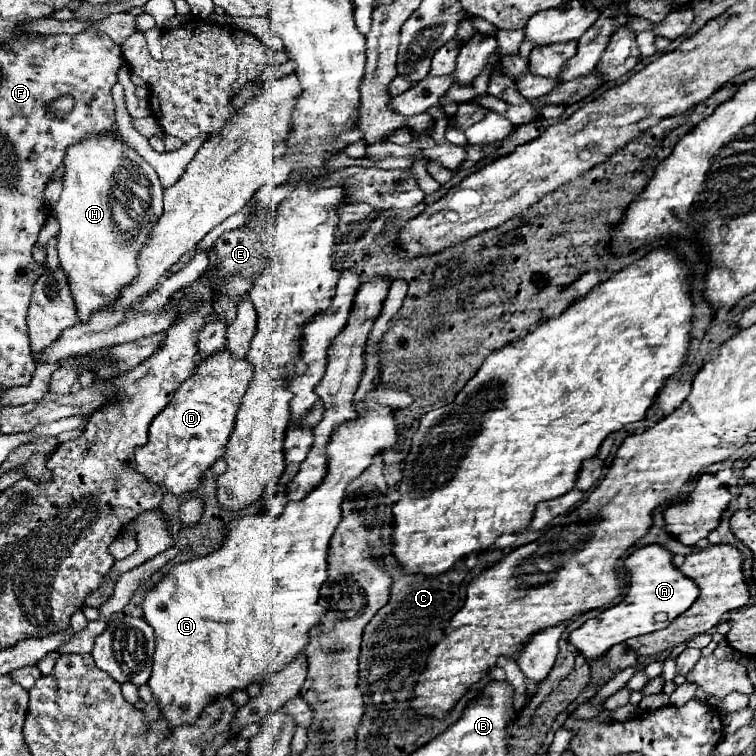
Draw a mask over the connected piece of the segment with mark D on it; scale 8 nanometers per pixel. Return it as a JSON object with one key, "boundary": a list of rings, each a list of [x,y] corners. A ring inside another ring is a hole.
{"boundary":[[[227,350],[201,360],[193,374],[177,388],[165,410],[151,422],[149,442],[143,448],[137,448],[135,456],[139,474],[175,496],[195,492],[201,484],[201,474],[225,454],[239,400],[247,392],[249,380],[251,366],[247,360],[237,360],[229,356]]]}

